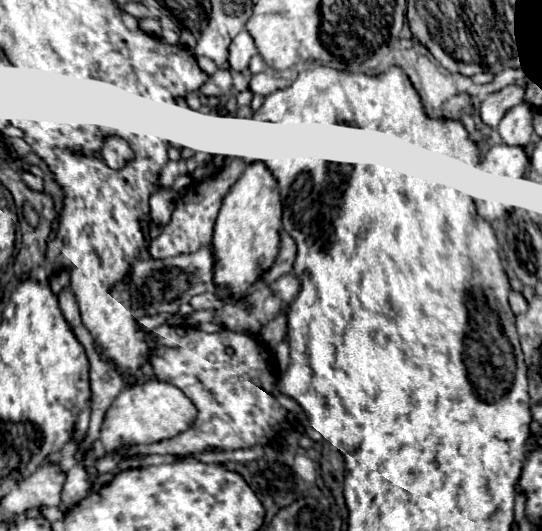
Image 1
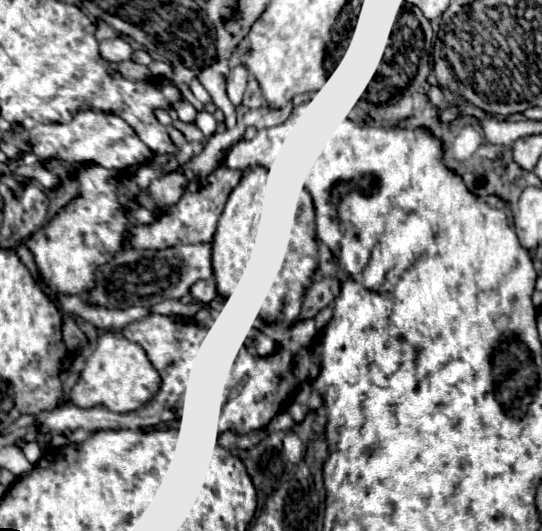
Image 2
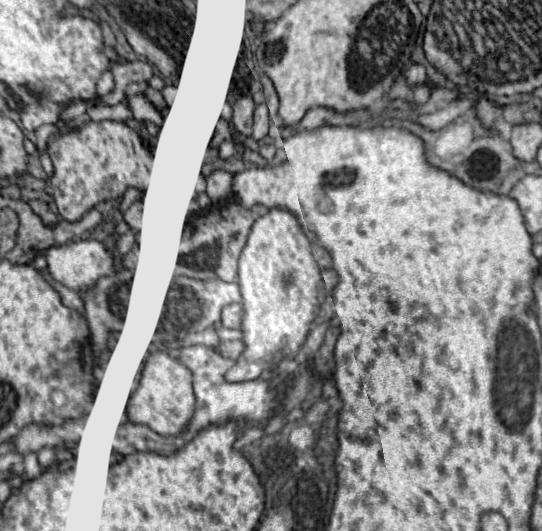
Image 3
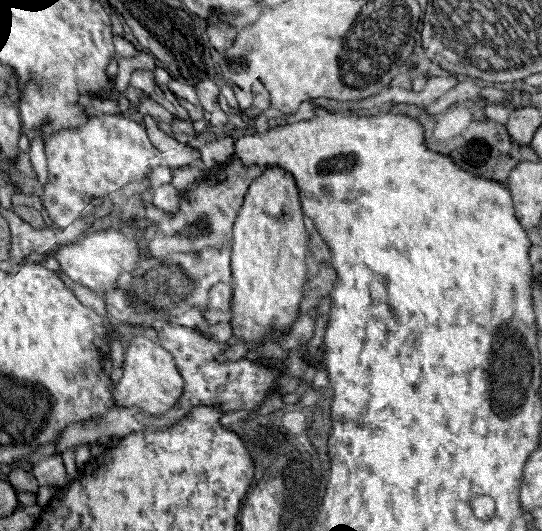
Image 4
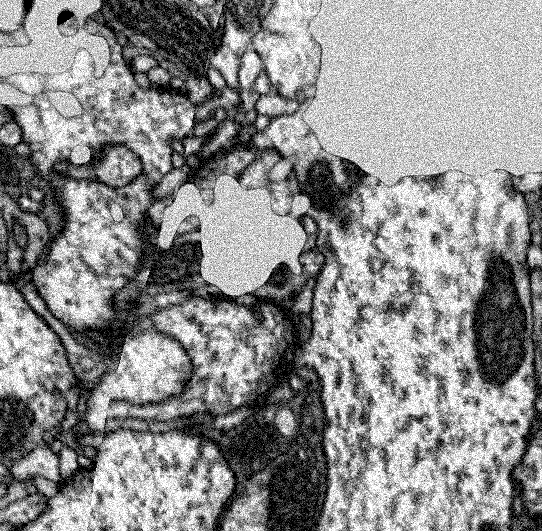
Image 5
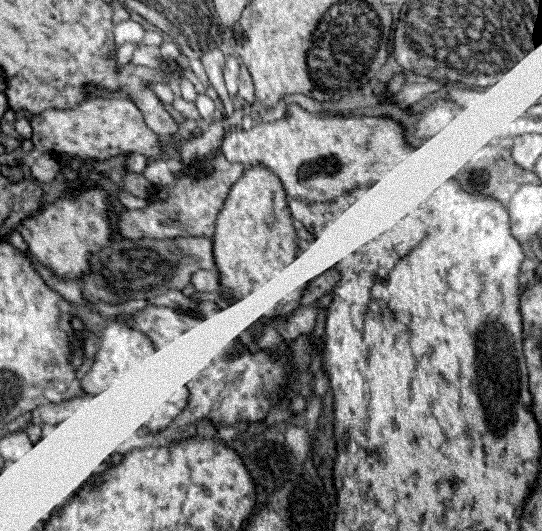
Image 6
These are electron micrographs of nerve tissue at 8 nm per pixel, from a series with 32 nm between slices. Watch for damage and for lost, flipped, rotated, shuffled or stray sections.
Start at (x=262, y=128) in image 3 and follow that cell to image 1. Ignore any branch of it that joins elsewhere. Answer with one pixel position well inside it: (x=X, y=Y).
(x=242, y=48)

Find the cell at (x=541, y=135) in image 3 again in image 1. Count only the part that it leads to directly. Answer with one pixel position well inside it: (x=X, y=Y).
(x=493, y=109)

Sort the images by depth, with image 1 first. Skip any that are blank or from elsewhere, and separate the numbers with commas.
1, 5, 2, 6, 4, 3

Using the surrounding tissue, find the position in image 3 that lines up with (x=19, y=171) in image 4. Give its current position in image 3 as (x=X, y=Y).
(x=28, y=168)

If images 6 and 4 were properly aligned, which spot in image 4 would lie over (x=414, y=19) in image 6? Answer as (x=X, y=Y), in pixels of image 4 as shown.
(x=440, y=10)

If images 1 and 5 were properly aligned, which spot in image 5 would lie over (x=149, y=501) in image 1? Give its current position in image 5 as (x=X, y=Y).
(x=134, y=469)

